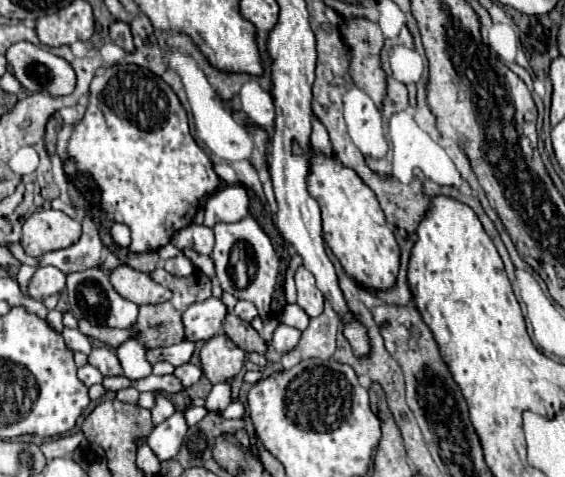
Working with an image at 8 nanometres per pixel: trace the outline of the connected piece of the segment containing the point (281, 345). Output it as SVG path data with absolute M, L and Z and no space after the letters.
M279 324L279 326L275 328L275 332L273 332L271 344L273 344L273 348L275 348L279 354L283 354L283 352L287 352L287 350L293 350L293 348L297 346L299 338L301 338L301 332L299 332L297 328Z

